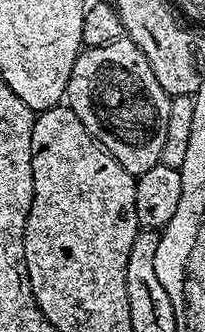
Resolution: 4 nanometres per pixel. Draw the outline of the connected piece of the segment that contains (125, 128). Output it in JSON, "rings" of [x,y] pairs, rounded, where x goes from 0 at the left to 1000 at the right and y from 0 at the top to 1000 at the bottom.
{"rings":[[[585,114],[512,139],[390,154],[356,223],[337,223],[317,313],[644,530],[707,524],[707,512],[780,491],[805,389],[824,383],[834,292],[785,271],[727,175],[639,120]]]}

